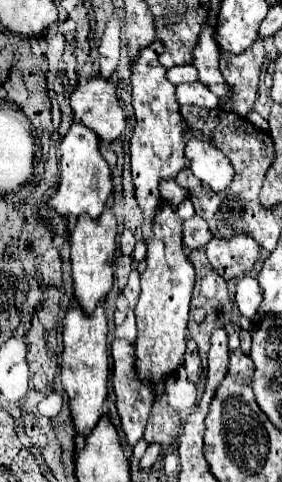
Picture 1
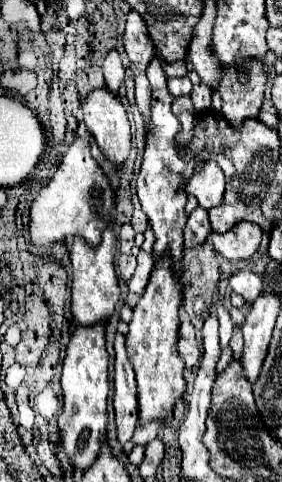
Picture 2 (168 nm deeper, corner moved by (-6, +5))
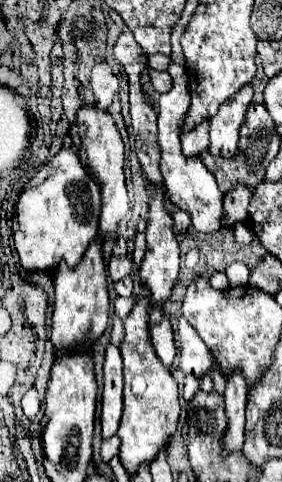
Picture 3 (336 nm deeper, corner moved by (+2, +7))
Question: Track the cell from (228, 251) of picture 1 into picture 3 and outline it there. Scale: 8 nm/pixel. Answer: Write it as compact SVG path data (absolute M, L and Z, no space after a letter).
M234 185L224 195L224 225L232 227L238 221L246 221L248 217L248 201L252 197L252 191L248 185Z

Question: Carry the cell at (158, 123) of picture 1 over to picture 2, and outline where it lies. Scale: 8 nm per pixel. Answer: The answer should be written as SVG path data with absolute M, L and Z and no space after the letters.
M154 57L152 63L148 65L148 81L152 87L152 109L150 109L150 123L148 123L148 133L146 133L146 149L142 157L142 167L136 175L138 181L138 199L140 205L154 229L156 243L154 243L154 255L164 255L168 253L174 261L174 271L180 271L180 259L182 259L182 229L186 225L186 195L180 191L180 179L184 175L194 173L194 163L184 161L178 153L176 147L176 131L180 131L180 121L172 113L172 101L174 97L168 91L168 77L164 75L162 69L162 59Z

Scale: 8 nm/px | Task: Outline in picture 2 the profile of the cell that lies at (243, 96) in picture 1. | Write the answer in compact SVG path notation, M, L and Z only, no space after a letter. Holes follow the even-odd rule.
M244 59L236 65L224 67L224 77L220 81L222 95L222 115L230 121L230 125L240 127L240 123L248 117L258 117L262 99L264 99L266 73L264 63L258 59ZM240 71L248 77L246 83L240 83Z

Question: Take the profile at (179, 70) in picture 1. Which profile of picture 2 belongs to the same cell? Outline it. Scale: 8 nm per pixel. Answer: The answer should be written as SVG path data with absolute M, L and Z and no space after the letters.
M176 61L176 63L166 63L164 65L164 71L168 77L184 77L188 71L186 71L186 63L184 61Z

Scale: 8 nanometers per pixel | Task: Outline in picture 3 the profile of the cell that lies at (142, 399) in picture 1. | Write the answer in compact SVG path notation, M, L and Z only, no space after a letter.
M114 345L106 347L102 387L102 437L116 435L122 417L122 357Z

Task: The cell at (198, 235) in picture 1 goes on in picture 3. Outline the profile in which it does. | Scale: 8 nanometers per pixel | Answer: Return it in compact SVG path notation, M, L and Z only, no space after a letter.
M176 211L176 213L172 213L172 219L174 219L174 227L176 227L176 231L180 231L180 233L184 233L188 227L190 227L190 217L188 217L188 213L184 213L184 211Z

